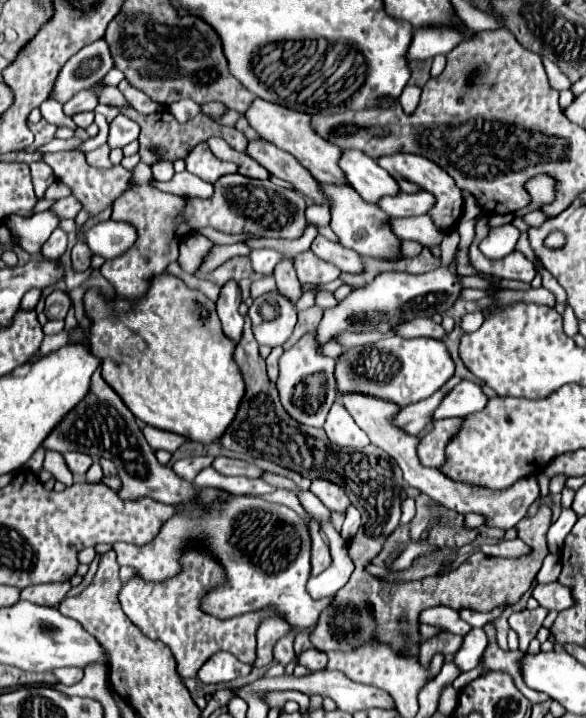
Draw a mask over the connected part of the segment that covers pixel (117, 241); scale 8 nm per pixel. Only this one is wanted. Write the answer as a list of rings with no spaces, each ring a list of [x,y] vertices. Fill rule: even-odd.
[[[106,220],[86,230],[84,240],[94,254],[108,260],[116,258],[120,250],[128,250],[128,246],[132,246],[132,242],[136,240],[136,230],[132,230],[132,226],[120,226],[120,222]]]

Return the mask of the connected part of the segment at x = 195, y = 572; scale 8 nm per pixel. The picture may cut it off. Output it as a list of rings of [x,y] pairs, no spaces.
[[[192,550],[188,552],[188,558],[184,558],[184,570],[176,578],[162,582],[158,586],[150,586],[150,582],[144,582],[140,576],[130,580],[120,590],[120,604],[126,616],[140,628],[140,632],[152,640],[164,642],[176,662],[178,662],[178,674],[182,678],[196,678],[202,664],[216,652],[226,650],[238,660],[252,664],[256,658],[256,628],[262,618],[276,616],[272,610],[264,610],[258,614],[244,614],[230,620],[218,620],[202,610],[198,610],[200,596],[208,590],[212,584],[220,584],[224,580],[224,570],[212,562],[204,554],[204,550]]]

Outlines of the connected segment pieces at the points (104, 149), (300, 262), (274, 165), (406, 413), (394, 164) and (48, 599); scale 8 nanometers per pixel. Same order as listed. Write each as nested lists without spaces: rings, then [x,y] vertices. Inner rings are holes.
[[[102,144],[102,146],[96,148],[94,152],[88,152],[86,158],[88,158],[88,162],[96,164],[98,168],[106,168],[106,160],[110,160],[110,158],[108,158],[108,152],[110,152],[108,144]]]
[[[312,252],[298,254],[294,268],[296,268],[298,280],[302,284],[326,284],[326,282],[340,278],[340,274],[342,274],[334,264],[320,260]]]
[[[264,138],[250,140],[246,146],[246,154],[252,160],[256,160],[262,168],[266,168],[270,174],[294,184],[298,192],[310,196],[316,204],[326,204],[316,178],[312,178],[312,174],[308,174],[308,170],[304,170],[304,166],[300,166],[300,162],[292,158],[292,154],[276,148],[272,142]]]
[[[452,378],[448,380],[448,384],[444,388],[440,388],[436,394],[432,394],[430,398],[426,400],[420,400],[416,404],[408,404],[404,408],[400,408],[392,418],[390,418],[390,424],[400,428],[402,432],[406,434],[412,434],[412,436],[418,436],[424,432],[426,424],[428,424],[428,414],[432,410],[436,410],[436,402],[440,402],[440,394],[446,394],[452,386],[456,386],[460,382],[460,378]]]
[[[396,152],[396,154],[390,154],[390,156],[382,156],[378,160],[378,164],[392,176],[392,178],[404,178],[412,184],[418,184],[422,190],[434,194],[436,202],[432,206],[432,210],[428,212],[428,216],[432,218],[432,222],[436,224],[438,230],[442,232],[450,232],[458,226],[460,218],[462,218],[462,190],[452,182],[450,174],[444,172],[440,166],[436,166],[434,162],[430,162],[428,158],[424,156],[418,156],[418,154],[408,154],[408,152]]]
[[[56,582],[56,584],[38,584],[38,586],[28,586],[20,592],[20,598],[22,600],[30,600],[34,604],[40,604],[40,606],[58,606],[68,590],[70,590],[70,582]]]

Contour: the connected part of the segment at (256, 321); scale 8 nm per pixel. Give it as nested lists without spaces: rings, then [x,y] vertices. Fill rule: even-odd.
[[[280,292],[258,296],[250,306],[248,316],[252,318],[252,330],[254,330],[256,342],[266,344],[270,348],[282,346],[290,338],[296,326],[296,310],[292,302],[288,302]],[[264,304],[270,304],[276,310],[276,318],[268,320],[262,316]]]

